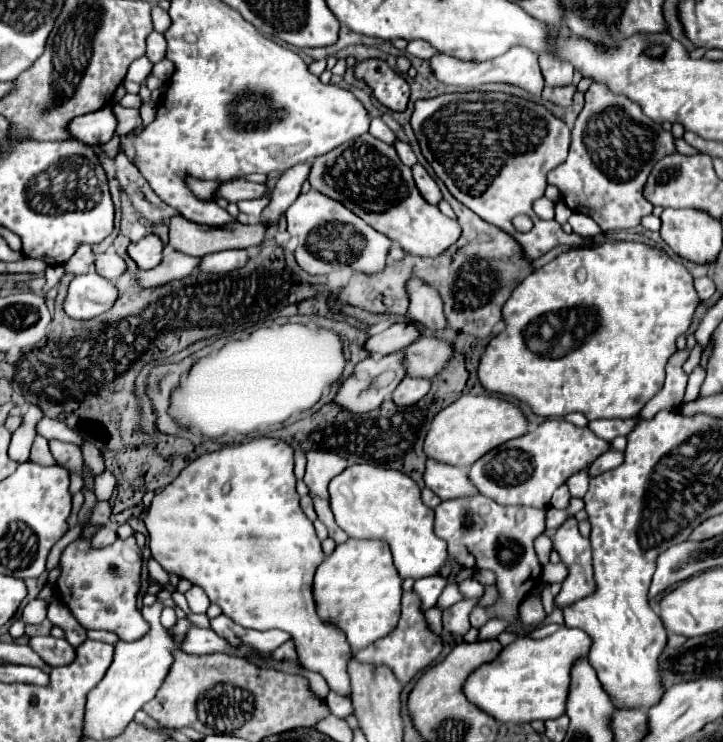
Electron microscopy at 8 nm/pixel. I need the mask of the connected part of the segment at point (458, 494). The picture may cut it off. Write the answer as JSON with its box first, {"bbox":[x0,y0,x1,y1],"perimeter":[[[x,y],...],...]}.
{"bbox":[424,461,478,501],"perimeter":[[[426,461],[424,473],[426,487],[432,489],[442,501],[446,499],[466,499],[478,495],[478,489],[468,477],[468,471],[462,467],[446,467],[442,463]]]}

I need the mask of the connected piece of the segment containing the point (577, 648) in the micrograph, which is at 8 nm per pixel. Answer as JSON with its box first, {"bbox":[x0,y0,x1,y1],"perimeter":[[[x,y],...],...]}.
{"bbox":[462,627,590,725],"perimeter":[[[560,627],[554,635],[544,639],[520,637],[502,647],[494,661],[476,667],[464,681],[462,693],[480,711],[486,711],[504,725],[556,719],[566,711],[570,669],[576,659],[588,655],[588,649],[590,637],[580,629]]]}

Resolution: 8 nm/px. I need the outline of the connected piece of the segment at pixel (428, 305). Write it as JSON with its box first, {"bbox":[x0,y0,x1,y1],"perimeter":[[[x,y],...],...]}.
{"bbox":[408,279,446,331],"perimeter":[[[412,279],[408,283],[408,293],[408,317],[426,331],[442,331],[446,327],[446,319],[442,313],[442,299],[438,299],[438,293],[418,279]]]}

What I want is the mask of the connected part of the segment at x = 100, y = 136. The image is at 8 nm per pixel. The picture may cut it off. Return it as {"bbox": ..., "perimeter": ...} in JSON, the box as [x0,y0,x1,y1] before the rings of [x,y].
{"bbox":[66,107,114,145],"perimeter":[[[102,107],[102,111],[92,111],[90,115],[80,115],[66,125],[70,131],[70,139],[76,139],[84,145],[102,145],[114,135],[114,113],[110,107]]]}

